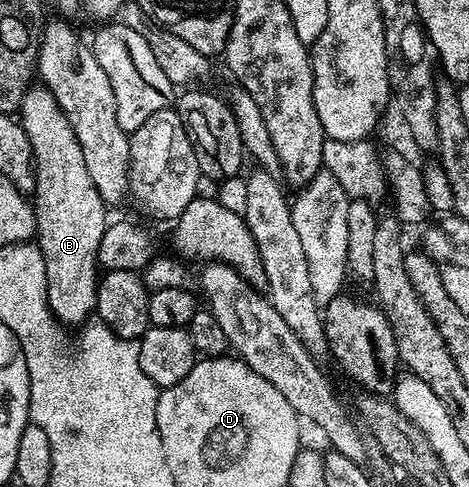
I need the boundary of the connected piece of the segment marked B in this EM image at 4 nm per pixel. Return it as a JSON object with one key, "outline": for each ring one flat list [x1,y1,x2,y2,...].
{"outline":[[43,84,29,86,18,111,18,121,24,127,26,136,32,145,32,155,36,161,36,188,34,191,34,209,36,212,36,232,38,245,44,257,46,268,46,296,48,307,61,327,79,328,93,317,96,309,96,283,98,281,98,248,102,244,102,236,110,225,109,211,102,196,98,196,98,188,94,188,94,180,90,180,90,172,86,172,86,160,82,160,82,148,74,136,74,128,70,128,70,120,58,108,58,100]]}

